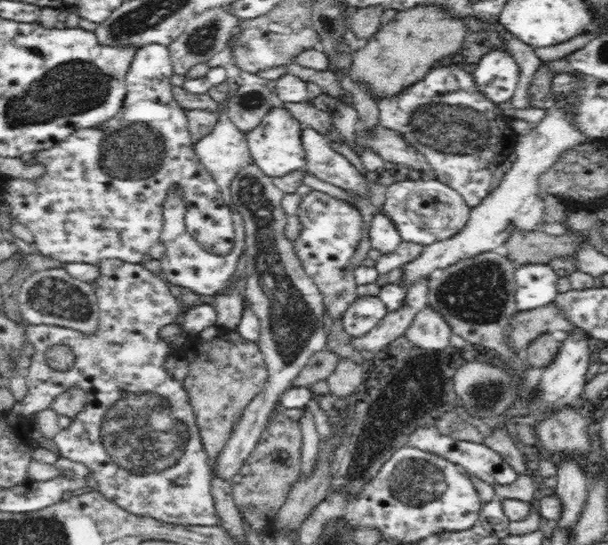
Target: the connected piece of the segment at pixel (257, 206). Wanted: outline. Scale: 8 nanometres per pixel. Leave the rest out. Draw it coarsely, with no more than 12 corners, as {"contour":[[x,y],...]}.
{"contour":[[255,163],[230,183],[265,388],[212,477],[229,481],[279,395],[324,349],[322,293],[284,233],[285,193]]}

